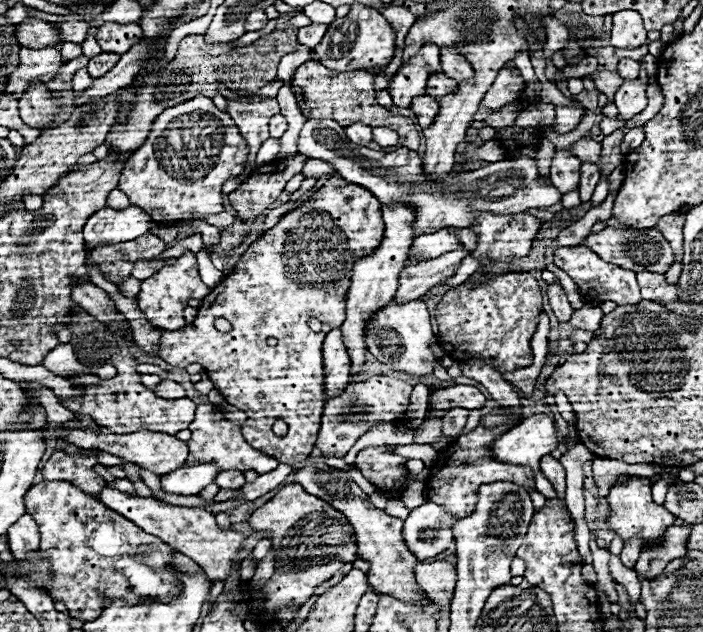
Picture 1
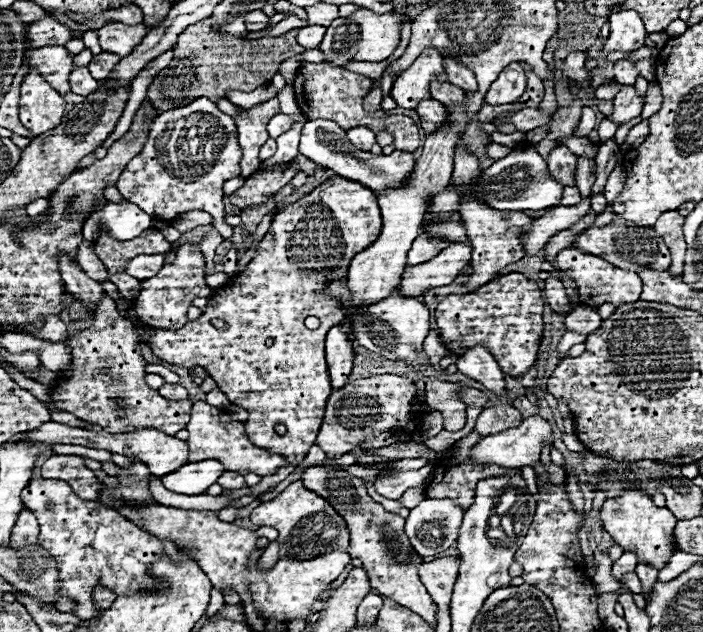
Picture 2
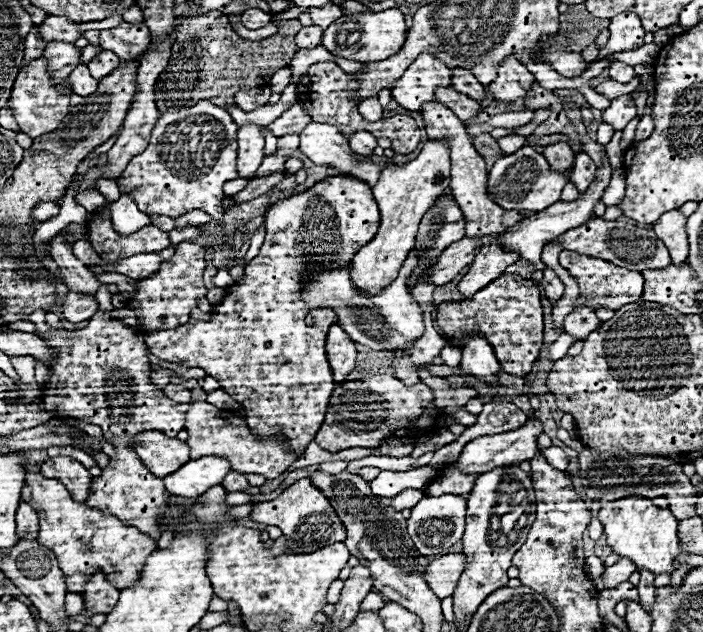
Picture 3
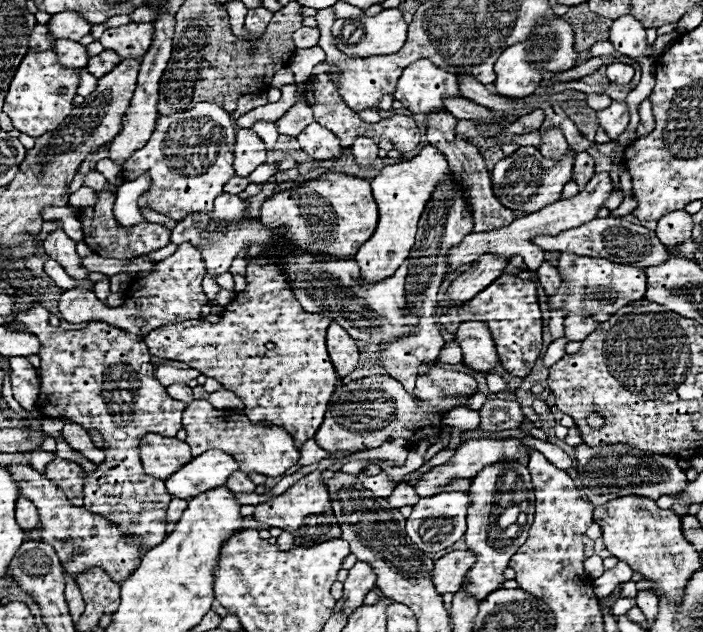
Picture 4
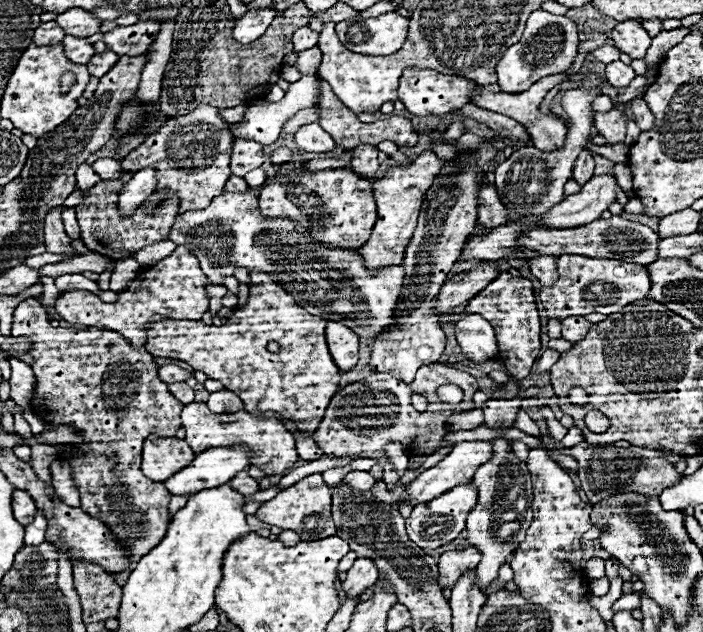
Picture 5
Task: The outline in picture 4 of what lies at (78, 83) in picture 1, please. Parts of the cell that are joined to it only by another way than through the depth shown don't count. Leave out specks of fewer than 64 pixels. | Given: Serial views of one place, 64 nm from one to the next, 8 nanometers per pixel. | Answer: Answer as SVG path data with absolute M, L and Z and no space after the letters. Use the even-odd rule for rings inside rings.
M82 68L80 72L80 84L78 84L78 94L80 96L90 96L94 90L96 90L96 82L98 82L98 78L94 78L86 68Z

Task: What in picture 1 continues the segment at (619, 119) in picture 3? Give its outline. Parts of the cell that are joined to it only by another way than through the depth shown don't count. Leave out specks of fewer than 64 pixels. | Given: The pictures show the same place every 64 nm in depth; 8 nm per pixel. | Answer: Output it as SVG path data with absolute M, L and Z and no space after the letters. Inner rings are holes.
M648 76L646 82L642 80L626 80L618 92L616 92L616 100L614 104L618 106L620 114L618 118L624 118L624 120L630 120L634 114L642 112L648 104L648 98L646 98L646 88L648 84L654 82L654 76Z

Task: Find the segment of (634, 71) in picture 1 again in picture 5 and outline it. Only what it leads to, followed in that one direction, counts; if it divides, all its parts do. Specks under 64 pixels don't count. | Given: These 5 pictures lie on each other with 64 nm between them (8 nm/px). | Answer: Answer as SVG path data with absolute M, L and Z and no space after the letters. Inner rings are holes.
M620 60L610 62L610 64L606 66L606 80L608 80L612 86L616 86L616 88L628 86L628 84L634 80L634 76L636 76L636 74L634 74L632 66L628 66L628 64L620 62Z

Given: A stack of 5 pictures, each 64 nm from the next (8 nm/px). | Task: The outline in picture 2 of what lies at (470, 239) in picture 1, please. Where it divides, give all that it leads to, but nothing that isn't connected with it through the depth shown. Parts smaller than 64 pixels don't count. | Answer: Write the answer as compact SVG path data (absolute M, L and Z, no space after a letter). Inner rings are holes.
M454 216L450 222L428 224L428 226L424 226L424 232L432 232L432 234L446 236L446 240L452 240L452 242L464 242L464 240L468 240L466 228L458 222L458 216Z

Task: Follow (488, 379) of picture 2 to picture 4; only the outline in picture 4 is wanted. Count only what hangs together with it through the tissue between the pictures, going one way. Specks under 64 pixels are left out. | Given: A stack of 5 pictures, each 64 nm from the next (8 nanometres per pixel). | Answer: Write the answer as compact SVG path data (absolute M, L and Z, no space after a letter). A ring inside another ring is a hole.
M464 322L458 326L456 342L464 352L464 364L474 370L488 374L500 362L488 328L482 322Z

